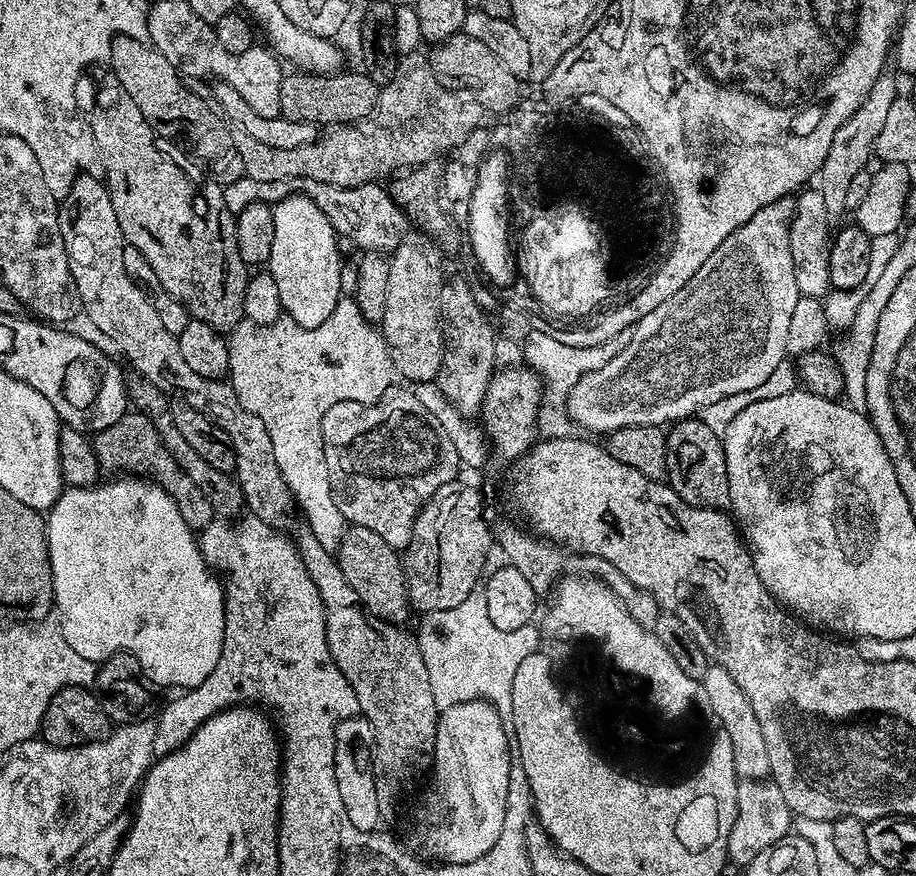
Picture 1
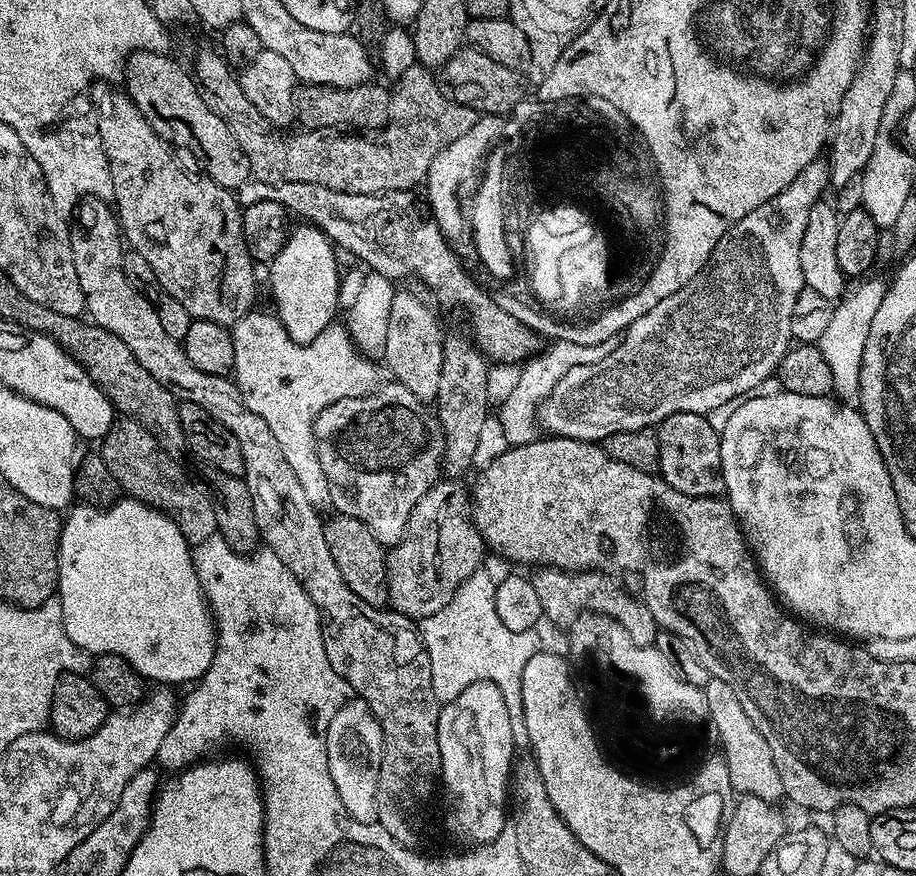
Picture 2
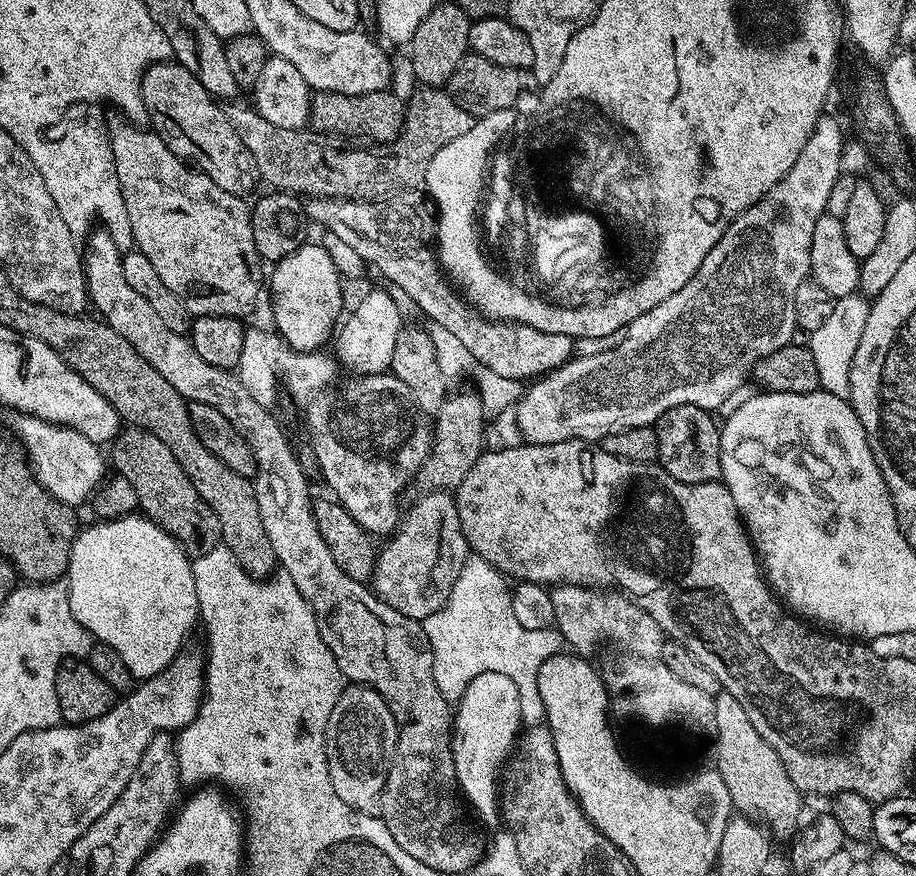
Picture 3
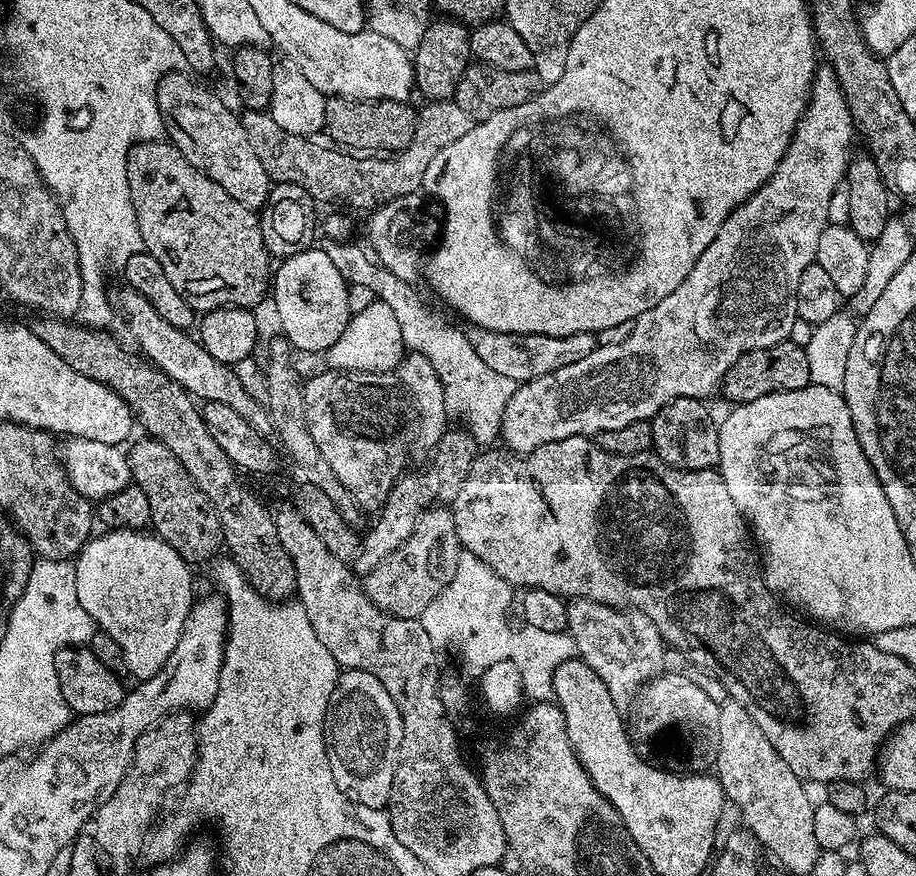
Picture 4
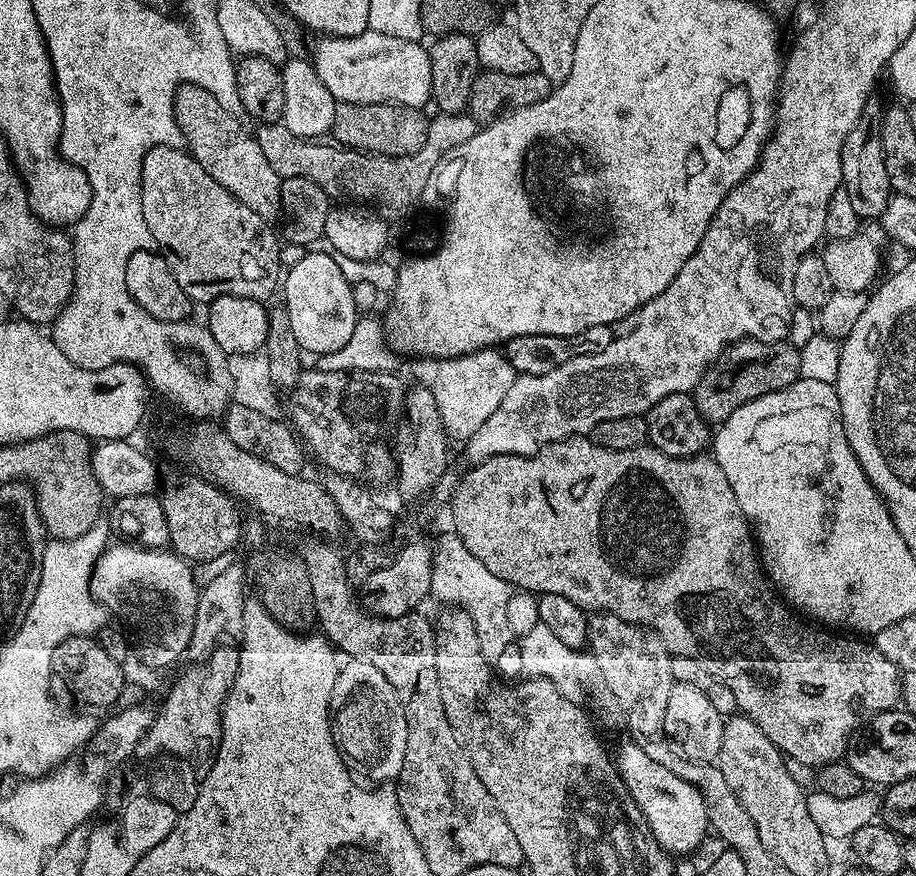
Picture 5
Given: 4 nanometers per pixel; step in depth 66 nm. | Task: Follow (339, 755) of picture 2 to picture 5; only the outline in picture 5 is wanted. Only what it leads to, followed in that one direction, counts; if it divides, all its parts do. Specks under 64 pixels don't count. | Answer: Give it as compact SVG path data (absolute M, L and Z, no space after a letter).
M359 658L349 659L347 663L341 667L338 678L334 682L334 694L330 694L328 707L336 748L345 764L361 781L371 782L376 786L395 781L399 777L402 762L406 758L406 742L408 741L408 723L404 713L404 703L398 698L396 687L386 678L386 674L382 674L382 670L378 670L378 666L373 666L372 663Z

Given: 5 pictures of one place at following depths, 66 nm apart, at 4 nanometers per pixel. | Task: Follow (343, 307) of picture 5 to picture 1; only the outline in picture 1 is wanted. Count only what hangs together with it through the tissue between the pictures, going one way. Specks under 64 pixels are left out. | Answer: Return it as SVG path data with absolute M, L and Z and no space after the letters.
M287 196L272 208L274 218L274 246L266 270L278 286L282 298L283 315L294 318L303 328L322 326L334 306L342 299L340 292L340 248L338 237L326 214L309 196Z

